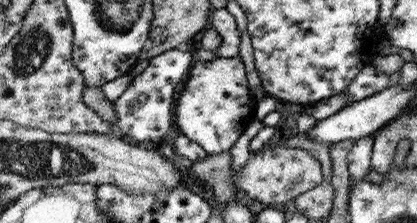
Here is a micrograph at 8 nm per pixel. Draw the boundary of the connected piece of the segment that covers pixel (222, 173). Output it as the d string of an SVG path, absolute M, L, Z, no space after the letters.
M226 150L221 154L208 154L205 160L194 164L193 170L198 177L207 179L216 195L231 196L236 192L230 180L231 163L230 150Z

